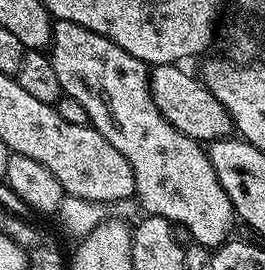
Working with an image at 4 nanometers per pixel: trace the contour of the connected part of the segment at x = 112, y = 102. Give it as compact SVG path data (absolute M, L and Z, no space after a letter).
M61 19L55 20L52 24L50 56L58 81L64 90L64 95L81 103L82 109L86 109L88 114L90 126L98 133L102 133L102 137L106 137L106 141L110 141L110 145L114 145L114 149L118 149L118 153L122 153L122 157L126 157L126 161L130 161L130 169L134 169L134 181L136 182L135 198L137 200L140 199L141 205L145 207L143 210L149 215L162 217L166 222L179 228L181 232L188 231L189 237L194 242L201 243L202 246L208 247L207 249L215 249L221 247L223 243L229 242L231 235L228 234L231 233L232 226L237 226L238 223L236 211L232 208L230 197L226 197L226 189L222 189L222 181L218 181L218 173L214 173L214 165L210 165L210 157L207 150L197 143L195 139L186 137L186 133L178 133L178 129L174 129L174 125L170 125L170 121L166 121L166 117L162 117L162 113L158 113L158 105L154 105L154 97L148 84L150 78L149 64L138 61L138 57L130 57L130 53L126 53L126 49L118 49L118 45L114 45L114 41L110 41L90 29L82 29L82 25L78 25L74 21L62 21Z

